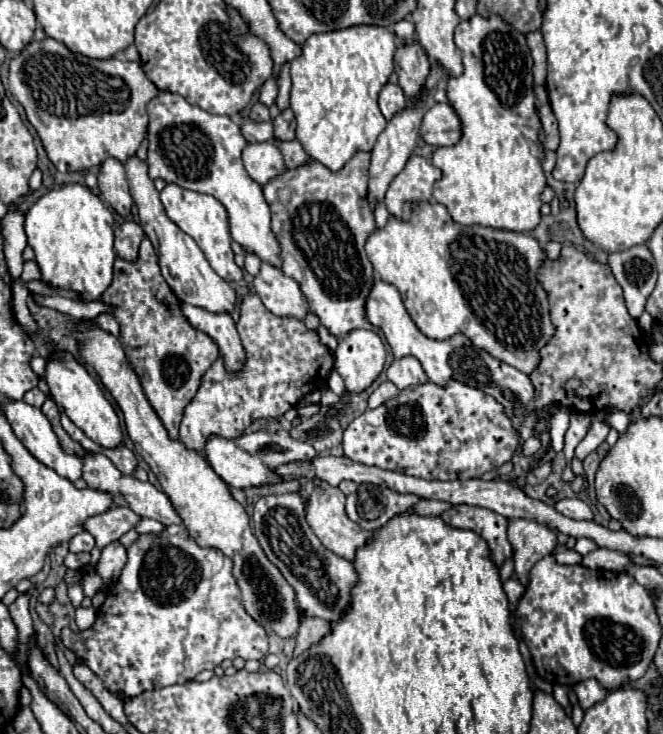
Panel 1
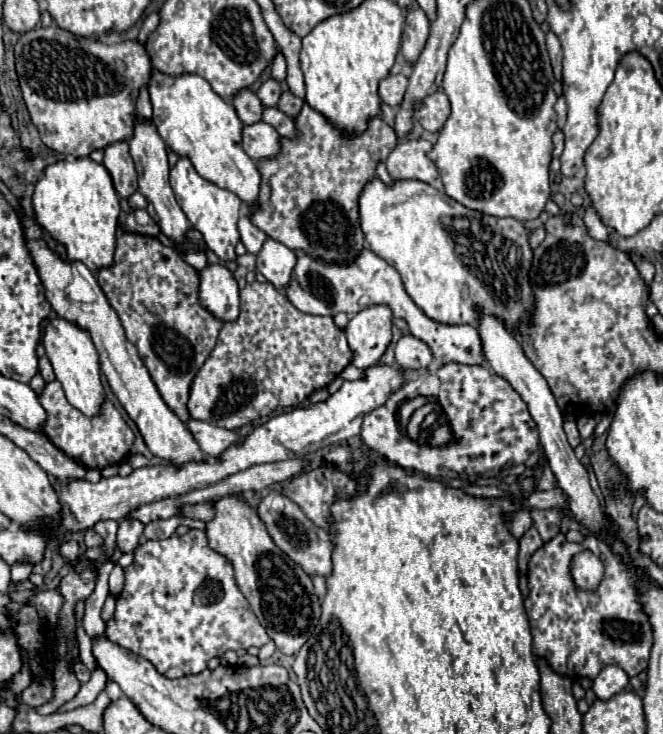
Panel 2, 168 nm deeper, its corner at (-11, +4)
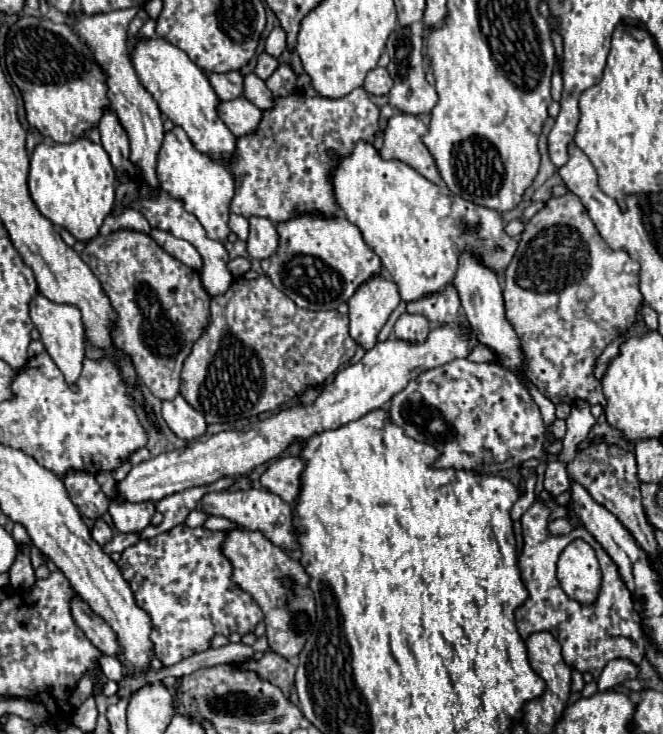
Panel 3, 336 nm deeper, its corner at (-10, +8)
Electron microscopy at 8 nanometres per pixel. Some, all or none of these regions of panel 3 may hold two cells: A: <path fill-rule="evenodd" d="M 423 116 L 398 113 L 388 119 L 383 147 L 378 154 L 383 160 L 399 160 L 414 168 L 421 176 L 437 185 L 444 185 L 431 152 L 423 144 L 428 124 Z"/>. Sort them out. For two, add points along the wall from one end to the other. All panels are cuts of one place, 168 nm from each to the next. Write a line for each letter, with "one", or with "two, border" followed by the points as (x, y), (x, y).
A: one

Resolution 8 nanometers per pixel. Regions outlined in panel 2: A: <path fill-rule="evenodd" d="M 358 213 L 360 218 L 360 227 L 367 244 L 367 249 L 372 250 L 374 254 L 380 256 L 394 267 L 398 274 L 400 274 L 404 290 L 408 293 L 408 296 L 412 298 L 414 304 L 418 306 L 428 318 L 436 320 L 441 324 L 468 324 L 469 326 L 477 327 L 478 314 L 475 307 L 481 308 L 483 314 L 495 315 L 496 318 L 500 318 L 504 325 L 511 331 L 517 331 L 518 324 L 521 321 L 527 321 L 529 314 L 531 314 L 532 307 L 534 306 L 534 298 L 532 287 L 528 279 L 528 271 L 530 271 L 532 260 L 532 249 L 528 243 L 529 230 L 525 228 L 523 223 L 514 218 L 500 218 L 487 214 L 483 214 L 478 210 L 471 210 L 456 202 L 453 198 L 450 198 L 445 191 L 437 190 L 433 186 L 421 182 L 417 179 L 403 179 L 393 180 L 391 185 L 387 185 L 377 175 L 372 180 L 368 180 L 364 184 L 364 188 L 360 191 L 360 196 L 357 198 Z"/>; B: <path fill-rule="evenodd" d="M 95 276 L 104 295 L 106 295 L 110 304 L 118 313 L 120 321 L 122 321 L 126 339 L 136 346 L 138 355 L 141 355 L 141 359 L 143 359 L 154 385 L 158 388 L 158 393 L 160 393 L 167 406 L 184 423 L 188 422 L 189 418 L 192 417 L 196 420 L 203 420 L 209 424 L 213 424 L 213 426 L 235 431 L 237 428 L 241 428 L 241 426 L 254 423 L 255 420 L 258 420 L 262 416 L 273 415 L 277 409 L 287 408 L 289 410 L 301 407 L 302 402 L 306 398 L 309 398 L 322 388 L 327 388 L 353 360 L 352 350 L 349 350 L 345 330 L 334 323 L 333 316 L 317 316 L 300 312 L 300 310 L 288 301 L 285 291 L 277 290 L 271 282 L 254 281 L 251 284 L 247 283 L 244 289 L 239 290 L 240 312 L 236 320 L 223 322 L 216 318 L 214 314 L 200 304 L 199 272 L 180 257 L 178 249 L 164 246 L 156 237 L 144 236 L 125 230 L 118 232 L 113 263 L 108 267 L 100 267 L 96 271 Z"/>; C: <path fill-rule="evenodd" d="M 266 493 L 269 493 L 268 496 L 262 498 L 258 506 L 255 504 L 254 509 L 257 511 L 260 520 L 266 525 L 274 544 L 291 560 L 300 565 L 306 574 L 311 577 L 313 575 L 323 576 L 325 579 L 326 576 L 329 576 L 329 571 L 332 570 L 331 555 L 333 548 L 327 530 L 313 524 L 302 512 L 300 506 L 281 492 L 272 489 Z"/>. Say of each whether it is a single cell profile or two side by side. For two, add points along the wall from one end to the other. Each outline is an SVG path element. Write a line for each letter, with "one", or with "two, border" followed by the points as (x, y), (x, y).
A: one
B: two, border (223, 322), (217, 334), (215, 344), (189, 383), (186, 407), (190, 417)
C: one

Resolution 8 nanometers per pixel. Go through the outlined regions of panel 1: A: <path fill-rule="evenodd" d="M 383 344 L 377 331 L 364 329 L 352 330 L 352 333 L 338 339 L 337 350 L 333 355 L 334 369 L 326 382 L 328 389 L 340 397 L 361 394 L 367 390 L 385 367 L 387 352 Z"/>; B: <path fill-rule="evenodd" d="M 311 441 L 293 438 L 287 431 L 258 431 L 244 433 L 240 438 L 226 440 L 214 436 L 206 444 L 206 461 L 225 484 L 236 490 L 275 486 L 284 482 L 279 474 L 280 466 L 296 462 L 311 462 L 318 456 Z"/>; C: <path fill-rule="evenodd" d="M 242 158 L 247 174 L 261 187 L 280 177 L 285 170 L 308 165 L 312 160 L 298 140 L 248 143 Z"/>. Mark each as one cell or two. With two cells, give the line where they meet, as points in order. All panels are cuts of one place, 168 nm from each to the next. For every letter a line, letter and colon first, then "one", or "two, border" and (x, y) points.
A: two, border (334, 368), (343, 380), (344, 392), (346, 394)
B: one
C: two, border (274, 142), (281, 155), (287, 168)

